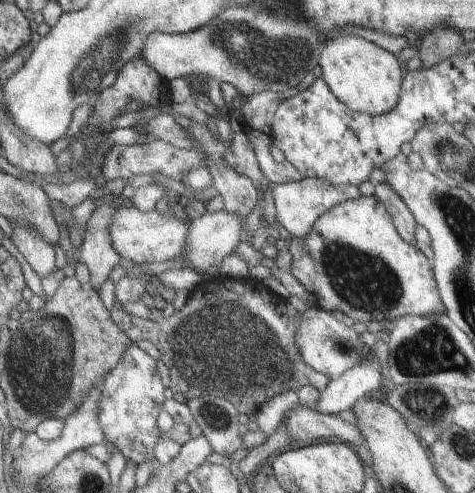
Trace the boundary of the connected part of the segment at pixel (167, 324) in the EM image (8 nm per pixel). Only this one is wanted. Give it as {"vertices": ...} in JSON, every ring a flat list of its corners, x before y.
{"vertices":[[218,276,204,279,189,291,186,305,174,315,159,321,133,316,115,307,110,311,112,322,118,325,134,343,149,341,160,350,160,360,168,366,170,385,174,393,182,393,187,400,204,396,216,396,232,403,241,414,256,413,264,403,285,390,292,395,303,386,312,385,319,391,330,379,314,371,301,357,296,335,301,315,287,301,273,293,263,282,245,279,232,280]]}

